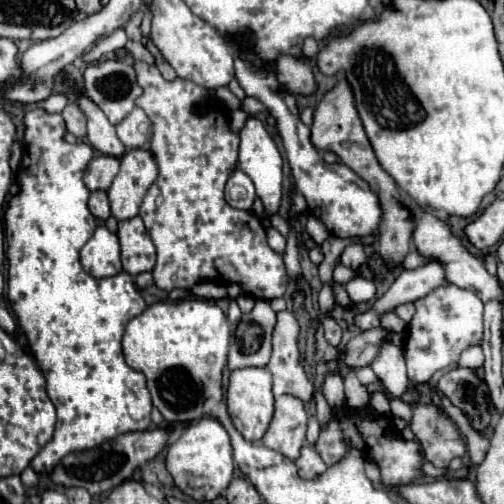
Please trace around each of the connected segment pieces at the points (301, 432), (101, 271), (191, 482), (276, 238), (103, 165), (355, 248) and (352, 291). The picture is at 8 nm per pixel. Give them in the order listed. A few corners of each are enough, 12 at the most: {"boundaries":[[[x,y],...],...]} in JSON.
{"boundaries":[[[276,398],[262,444],[296,460],[306,440],[304,402]],[[98,226],[80,262],[94,278],[122,272],[118,236]],[[206,416],[168,446],[166,468],[198,502],[234,478],[228,432]],[[266,228],[268,246],[282,254],[286,238],[276,228]],[[98,154],[86,168],[90,190],[108,190],[120,160]],[[362,244],[342,252],[340,264],[356,272],[368,258]],[[354,278],[344,288],[352,302],[376,298],[376,286]]]}

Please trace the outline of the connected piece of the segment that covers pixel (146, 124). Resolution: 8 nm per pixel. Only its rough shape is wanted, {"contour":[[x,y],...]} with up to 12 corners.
{"contour":[[134,108],[118,126],[118,138],[132,150],[152,136],[144,110]]}

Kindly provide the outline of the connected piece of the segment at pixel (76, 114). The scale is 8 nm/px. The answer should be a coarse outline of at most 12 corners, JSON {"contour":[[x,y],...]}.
{"contour":[[76,104],[62,110],[66,130],[76,138],[86,136],[84,114]]}

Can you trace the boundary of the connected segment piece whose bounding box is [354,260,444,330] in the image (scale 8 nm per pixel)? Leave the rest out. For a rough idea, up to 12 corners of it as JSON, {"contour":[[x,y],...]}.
{"contour":[[436,260],[402,270],[370,310],[358,312],[360,330],[380,326],[386,312],[416,302],[444,284]]}

